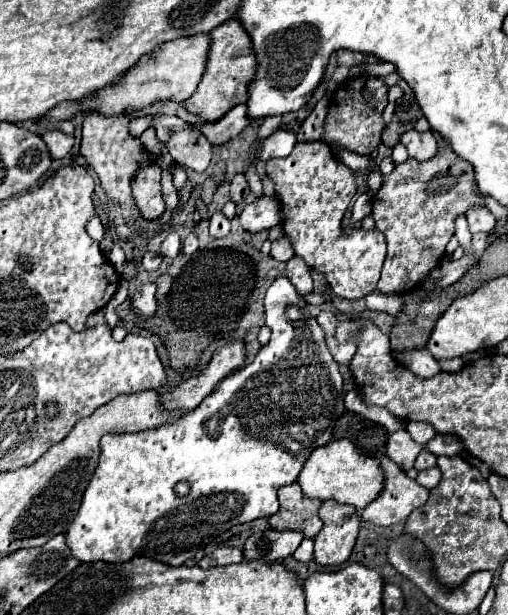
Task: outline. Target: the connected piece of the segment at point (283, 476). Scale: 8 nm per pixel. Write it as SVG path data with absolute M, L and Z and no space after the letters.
M279 276L269 286L267 296L265 296L265 316L267 316L265 324L271 328L269 344L263 346L245 368L223 378L219 388L215 388L195 410L183 414L175 422L161 424L159 428L153 428L153 430L143 430L143 432L135 432L135 434L107 434L101 438L99 466L95 468L93 478L85 488L79 512L75 514L71 526L65 532L67 546L71 548L73 556L79 562L99 562L101 560L101 562L109 562L109 564L121 564L121 562L131 560L135 554L141 554L141 556L159 560L169 566L183 566L187 560L193 560L197 550L203 550L213 538L217 538L225 530L229 530L237 524L253 522L257 518L273 516L279 510L277 490L285 484L293 484L297 480L305 460L311 456L311 452L319 446L325 446L331 440L333 426L335 426L337 418L345 412L345 394L343 394L343 376L339 372L339 364L333 360L333 356L327 348L323 328L317 324L317 320L309 312L307 304L303 300L299 300L297 290L285 276Z

